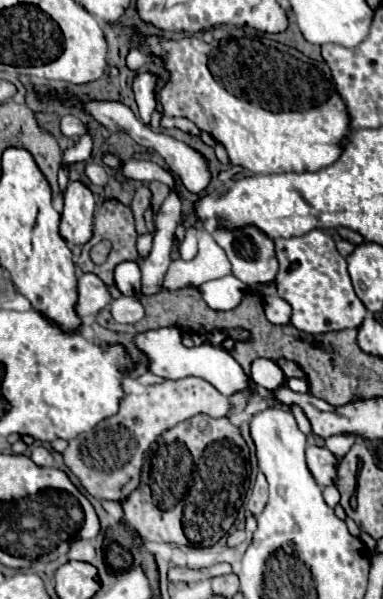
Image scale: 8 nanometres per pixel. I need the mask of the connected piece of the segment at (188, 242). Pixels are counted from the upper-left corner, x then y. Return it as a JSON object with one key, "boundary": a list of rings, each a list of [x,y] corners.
{"boundary":[[[191,227],[187,229],[183,241],[181,241],[181,247],[179,247],[179,253],[181,253],[181,259],[189,261],[197,255],[197,231]]]}

